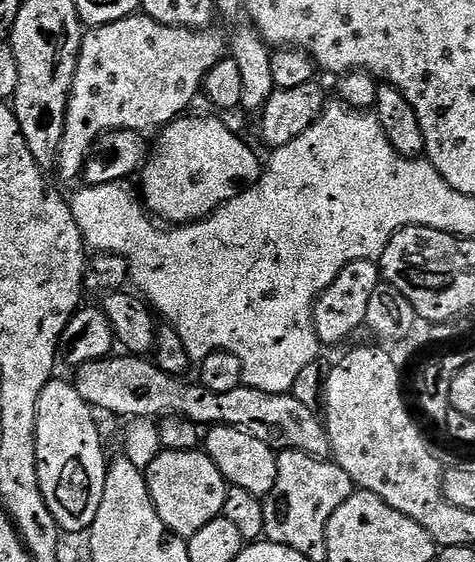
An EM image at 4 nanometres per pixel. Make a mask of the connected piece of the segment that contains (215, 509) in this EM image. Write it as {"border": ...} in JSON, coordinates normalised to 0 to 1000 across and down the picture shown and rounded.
{"border":[[[360,799],[341,802],[305,836],[305,847],[318,886],[331,902],[331,916],[339,916],[347,938],[371,956],[402,956],[423,945],[432,931],[469,911],[482,865],[434,804]]]}

